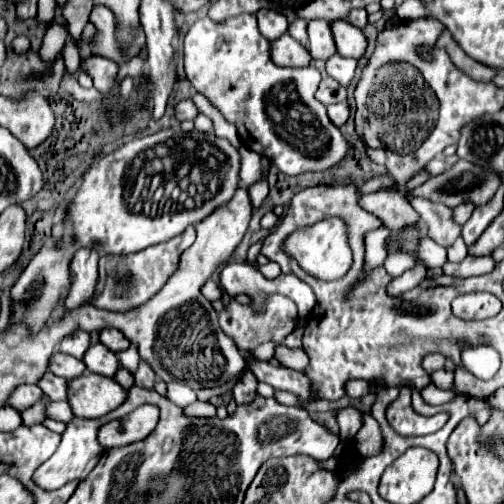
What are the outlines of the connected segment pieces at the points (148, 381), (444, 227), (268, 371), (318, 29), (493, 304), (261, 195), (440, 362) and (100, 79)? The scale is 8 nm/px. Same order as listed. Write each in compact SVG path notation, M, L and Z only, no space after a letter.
M140 359L140 365L138 365L136 373L134 373L134 379L136 379L136 385L152 389L152 385L156 381L156 373L152 371L152 367L144 359Z
M416 199L412 207L420 215L420 225L428 231L428 235L436 243L448 247L460 235L460 225L452 221L452 209L444 205L436 205L432 201L424 201L424 199Z
M246 357L246 359L248 359L250 371L258 377L258 381L270 383L274 389L290 391L290 393L298 395L302 401L308 401L310 385L308 385L308 379L304 377L304 373L294 371L294 369L286 369L286 367L274 367L266 361L250 359L250 357Z
M308 21L308 37L312 43L312 59L326 61L336 53L336 45L330 33L330 23L326 21Z
M464 293L452 301L452 311L460 319L486 319L494 317L502 309L502 303L492 293Z
M264 171L262 175L264 175L264 177L262 177L262 181L260 181L260 183L256 183L256 185L252 185L252 187L248 189L254 209L260 209L260 207L262 207L262 203L264 203L264 199L268 197L268 183L266 183L266 175L268 175L268 173Z
M430 353L430 355L426 355L424 357L424 361L422 361L422 369L426 371L426 373L432 373L432 371L436 371L436 369L442 369L444 367L444 355L440 355L440 353Z
M91 55L81 62L82 69L93 79L93 85L98 91L106 93L110 89L116 91L116 101L118 97L118 85L114 83L114 77L118 73L118 65L106 57Z

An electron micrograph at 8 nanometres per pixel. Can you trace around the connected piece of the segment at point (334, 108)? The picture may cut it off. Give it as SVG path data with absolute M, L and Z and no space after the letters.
M342 101L342 103L334 103L334 105L328 105L328 117L332 119L332 123L334 123L336 127L342 125L342 123L348 119L348 111L350 111L350 107L348 107L346 101Z

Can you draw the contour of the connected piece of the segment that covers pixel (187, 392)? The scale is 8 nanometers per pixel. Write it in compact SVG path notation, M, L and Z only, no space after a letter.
M172 381L167 384L166 399L172 401L172 403L185 408L186 405L190 405L192 401L197 400L196 393L190 389L184 383L180 381Z

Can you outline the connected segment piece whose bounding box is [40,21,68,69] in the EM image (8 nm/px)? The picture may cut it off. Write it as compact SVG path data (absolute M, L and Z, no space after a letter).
M58 21L48 23L46 35L44 35L44 41L42 41L42 47L40 47L40 57L44 59L48 69L52 67L52 59L56 57L56 53L62 51L66 37L68 37L68 31L64 29L62 23L58 23Z

